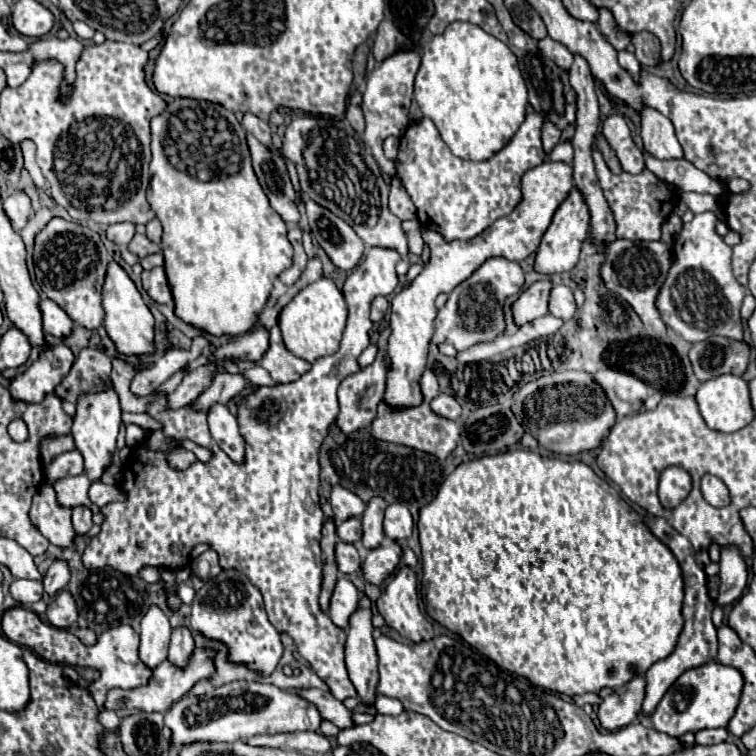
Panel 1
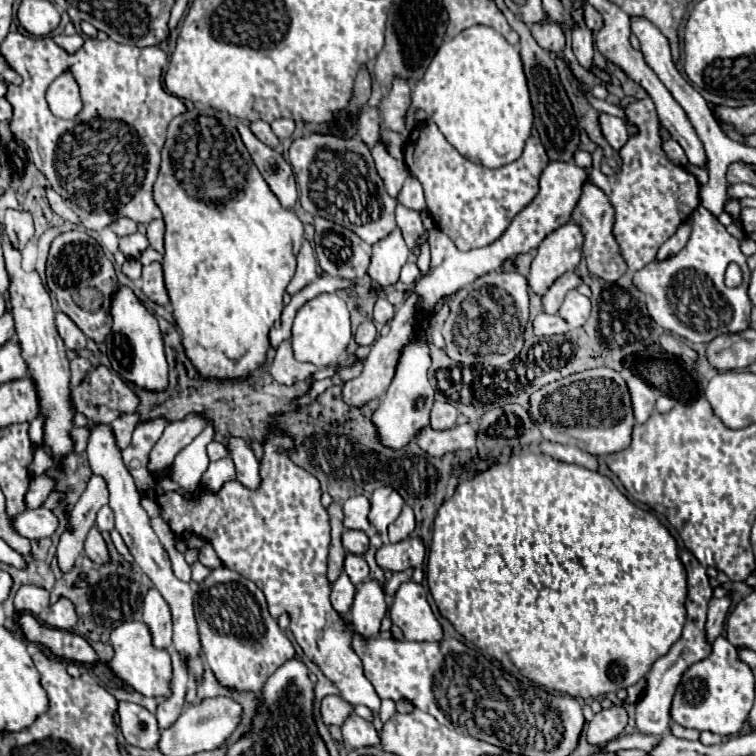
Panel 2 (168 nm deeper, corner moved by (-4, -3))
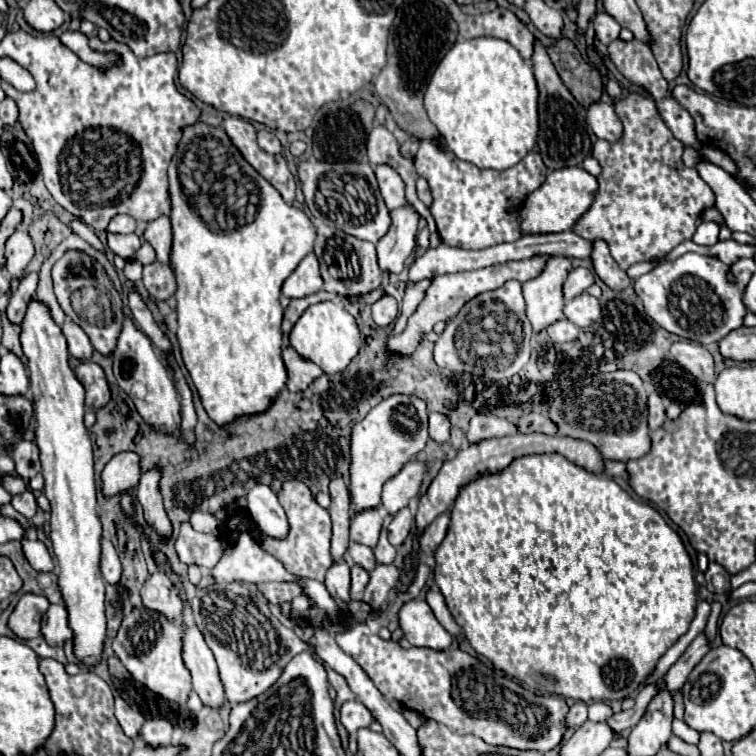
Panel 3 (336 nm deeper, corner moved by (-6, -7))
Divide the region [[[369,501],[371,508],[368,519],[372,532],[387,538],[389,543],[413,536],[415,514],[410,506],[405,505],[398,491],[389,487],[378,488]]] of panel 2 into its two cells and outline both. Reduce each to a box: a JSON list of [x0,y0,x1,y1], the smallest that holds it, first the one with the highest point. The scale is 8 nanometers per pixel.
[[368,487,405,538],[387,505,415,543]]

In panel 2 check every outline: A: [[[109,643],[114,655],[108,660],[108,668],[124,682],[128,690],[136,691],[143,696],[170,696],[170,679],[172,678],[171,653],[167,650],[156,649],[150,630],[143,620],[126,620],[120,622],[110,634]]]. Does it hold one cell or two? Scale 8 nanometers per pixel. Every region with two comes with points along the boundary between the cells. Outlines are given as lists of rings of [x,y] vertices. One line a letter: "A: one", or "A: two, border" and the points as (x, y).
A: one

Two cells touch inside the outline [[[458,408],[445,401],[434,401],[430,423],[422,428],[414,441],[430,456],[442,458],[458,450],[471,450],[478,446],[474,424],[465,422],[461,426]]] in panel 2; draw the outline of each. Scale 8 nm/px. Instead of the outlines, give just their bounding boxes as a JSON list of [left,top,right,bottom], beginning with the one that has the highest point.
[[429,400,461,430],[414,423,478,458]]

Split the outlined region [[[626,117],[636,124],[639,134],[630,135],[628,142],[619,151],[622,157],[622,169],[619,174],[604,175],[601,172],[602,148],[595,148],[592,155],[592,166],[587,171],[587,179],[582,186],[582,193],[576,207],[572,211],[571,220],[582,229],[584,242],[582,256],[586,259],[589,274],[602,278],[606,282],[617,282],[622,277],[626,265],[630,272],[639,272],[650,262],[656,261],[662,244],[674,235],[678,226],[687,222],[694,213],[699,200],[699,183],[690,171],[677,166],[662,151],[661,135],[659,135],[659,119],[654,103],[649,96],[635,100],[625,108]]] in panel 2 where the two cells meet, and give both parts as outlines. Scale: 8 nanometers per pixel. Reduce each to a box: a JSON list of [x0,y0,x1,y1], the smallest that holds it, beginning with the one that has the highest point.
[[587,96,700,272],[571,179,627,282]]

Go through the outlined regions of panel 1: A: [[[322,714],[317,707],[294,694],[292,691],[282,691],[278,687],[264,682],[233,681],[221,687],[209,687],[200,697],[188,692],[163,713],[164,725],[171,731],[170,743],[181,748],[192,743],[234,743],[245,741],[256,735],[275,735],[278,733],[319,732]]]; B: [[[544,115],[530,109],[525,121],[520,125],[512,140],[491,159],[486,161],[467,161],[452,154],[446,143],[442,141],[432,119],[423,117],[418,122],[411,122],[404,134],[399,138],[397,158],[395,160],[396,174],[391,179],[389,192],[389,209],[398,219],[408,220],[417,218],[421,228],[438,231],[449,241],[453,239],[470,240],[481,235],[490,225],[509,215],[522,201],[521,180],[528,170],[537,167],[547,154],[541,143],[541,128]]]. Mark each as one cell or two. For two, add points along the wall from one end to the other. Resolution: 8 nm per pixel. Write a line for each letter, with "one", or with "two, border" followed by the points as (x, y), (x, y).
A: one
B: two, border (397, 175), (416, 209), (417, 217)

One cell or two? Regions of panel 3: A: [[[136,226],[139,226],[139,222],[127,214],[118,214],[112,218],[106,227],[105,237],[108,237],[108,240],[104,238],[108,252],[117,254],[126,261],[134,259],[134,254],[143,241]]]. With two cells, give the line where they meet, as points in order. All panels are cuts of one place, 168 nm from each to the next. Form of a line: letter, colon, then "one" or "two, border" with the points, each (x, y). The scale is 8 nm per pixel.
A: two, border (106, 232), (122, 233), (137, 232)

